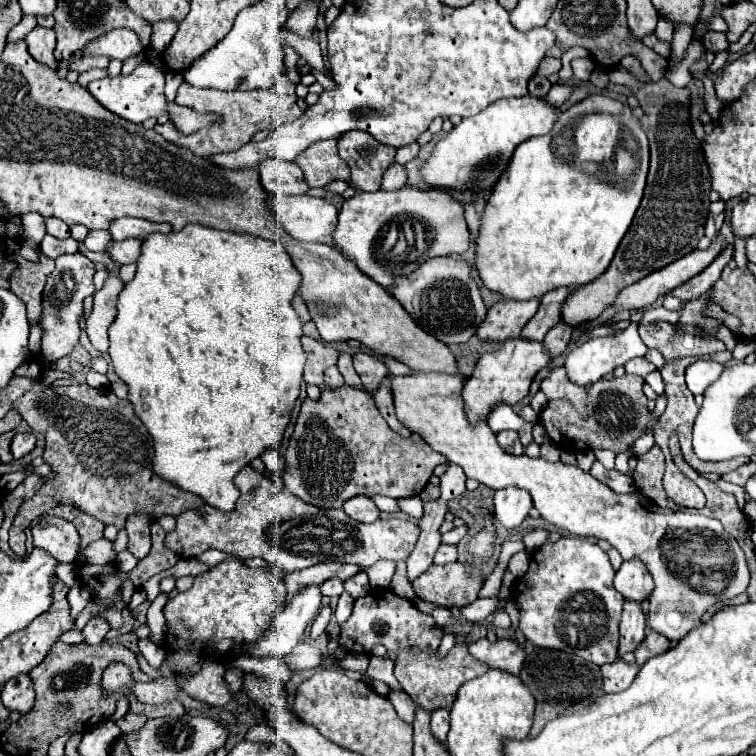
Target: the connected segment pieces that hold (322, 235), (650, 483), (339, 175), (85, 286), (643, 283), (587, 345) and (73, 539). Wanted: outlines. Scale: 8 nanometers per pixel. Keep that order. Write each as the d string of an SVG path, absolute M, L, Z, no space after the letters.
M271 193L269 199L277 209L283 229L293 239L333 245L331 237L337 227L339 211L331 201L323 201L321 197L309 197L309 195L285 197Z
M655 445L649 453L641 455L637 459L637 467L633 471L633 481L635 481L635 487L639 493L643 493L653 505L657 507L663 507L663 509L671 509L671 511L677 511L675 503L667 497L665 489L663 489L663 469L665 469L665 463L663 463L663 453L661 449Z
M327 141L313 143L303 155L297 155L295 163L303 169L305 181L309 187L325 187L335 179L347 181L347 163L343 163L337 155L335 145L327 145Z
M81 253L59 255L55 263L57 263L55 271L47 277L47 285L43 291L43 319L39 321L39 325L45 329L41 355L45 357L47 363L55 363L57 359L69 355L73 347L79 343L79 317L83 313L83 299L95 293L93 287L95 267L85 255Z
M726 208L724 213L725 221L719 233L717 233L717 237L713 239L713 243L711 243L707 249L695 249L695 251L691 251L691 255L685 255L683 259L677 259L675 263L671 263L671 265L667 265L667 267L663 267L663 269L659 269L659 271L653 271L651 275L643 277L639 283L623 289L613 307L617 307L617 311L625 311L625 309L635 309L635 311L637 311L637 309L641 309L641 307L649 307L649 305L655 303L657 297L661 297L661 295L669 293L671 289L683 285L683 283L689 281L691 277L699 275L705 267L709 267L709 265L713 263L713 259L717 259L723 249L727 249L729 245L733 245L733 233L730 224L731 208Z
M642 310L635 312L630 319L630 325L627 329L623 333L615 335L615 337L589 339L589 341L581 343L579 347L573 347L571 353L565 359L565 365L563 365L565 371L567 371L567 379L571 379L571 383L575 383L579 387L585 387L585 385L591 385L597 379L605 377L607 373L611 373L615 367L625 365L629 359L633 359L633 357L645 357L649 349L645 347L645 343L641 341L641 337L637 333L642 314Z
M43 517L31 527L35 547L47 551L61 563L73 563L79 551L79 533L73 523L59 517Z

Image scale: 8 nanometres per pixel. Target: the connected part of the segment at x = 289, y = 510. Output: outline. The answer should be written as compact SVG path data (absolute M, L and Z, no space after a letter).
M245 467L235 483L241 491L235 513L223 513L215 507L201 507L177 517L177 529L167 535L167 547L183 559L193 559L207 549L219 549L239 559L261 557L279 567L285 575L317 565L321 561L355 563L363 569L379 559L407 561L413 551L419 527L407 519L379 519L375 523L359 523L339 511L323 511L279 491L277 483L265 475Z

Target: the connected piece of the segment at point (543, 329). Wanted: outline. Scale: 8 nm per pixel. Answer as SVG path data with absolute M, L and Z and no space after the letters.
M561 287L555 289L547 295L543 295L539 311L533 315L533 319L527 323L527 327L523 327L521 337L529 339L529 341L541 341L545 337L545 333L561 321L561 303L563 299L569 295L571 287Z

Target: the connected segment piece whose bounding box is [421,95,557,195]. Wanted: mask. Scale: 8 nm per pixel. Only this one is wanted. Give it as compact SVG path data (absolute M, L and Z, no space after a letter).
M525 95L499 99L485 111L463 119L445 139L435 145L431 157L421 167L423 179L435 187L489 195L499 175L507 169L513 149L529 137L547 135L555 121L557 107L547 103L545 97Z

